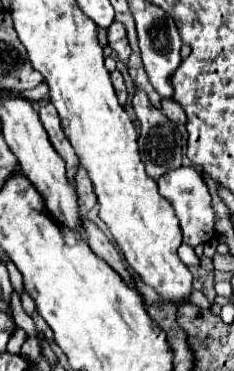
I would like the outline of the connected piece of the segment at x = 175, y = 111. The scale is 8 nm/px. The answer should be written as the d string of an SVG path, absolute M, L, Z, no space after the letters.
M161 99L161 111L171 119L171 121L175 121L175 123L185 123L185 111L183 111L183 107L177 103L177 101L173 101L173 99Z

